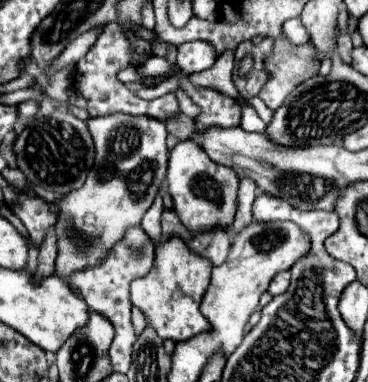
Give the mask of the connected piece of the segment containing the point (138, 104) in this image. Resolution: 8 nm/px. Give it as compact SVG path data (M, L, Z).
M118 22L106 24L102 30L102 36L98 36L96 44L76 64L76 72L74 72L74 86L88 100L86 110L90 112L90 116L108 116L108 114L122 112L132 116L150 116L150 118L166 122L168 118L174 118L180 114L178 98L174 92L168 92L156 100L142 100L132 90L128 90L124 82L118 80L118 72L132 66L134 58L136 58L136 50L132 42L128 40L128 32Z

